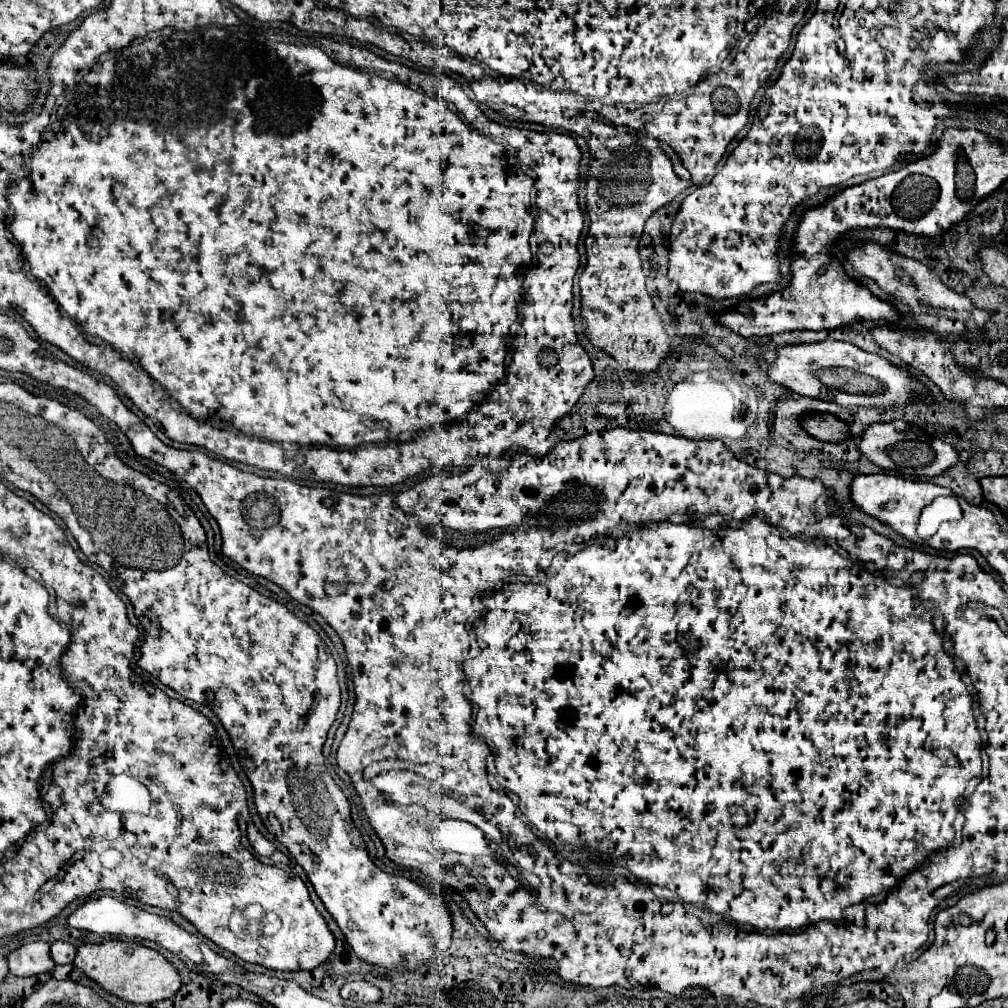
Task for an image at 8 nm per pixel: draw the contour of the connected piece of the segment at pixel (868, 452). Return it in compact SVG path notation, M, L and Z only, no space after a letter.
M876 422L870 424L864 432L864 436L858 442L858 448L868 460L872 460L876 466L894 472L896 476L904 476L910 480L924 480L924 478L934 478L950 470L960 462L958 452L954 446L942 442L940 438L928 436L922 430L912 428L910 424L904 422Z

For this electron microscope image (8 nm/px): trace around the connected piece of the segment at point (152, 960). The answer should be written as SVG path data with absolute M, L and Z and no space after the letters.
M104 940L100 944L82 944L74 964L114 996L130 1002L160 1002L180 990L178 970L156 950L130 940Z

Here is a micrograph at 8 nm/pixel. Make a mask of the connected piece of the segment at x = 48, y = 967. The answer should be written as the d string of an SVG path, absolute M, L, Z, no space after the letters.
M30 942L20 946L8 956L10 974L14 976L38 976L54 970L54 960L50 956L50 944L46 942Z

